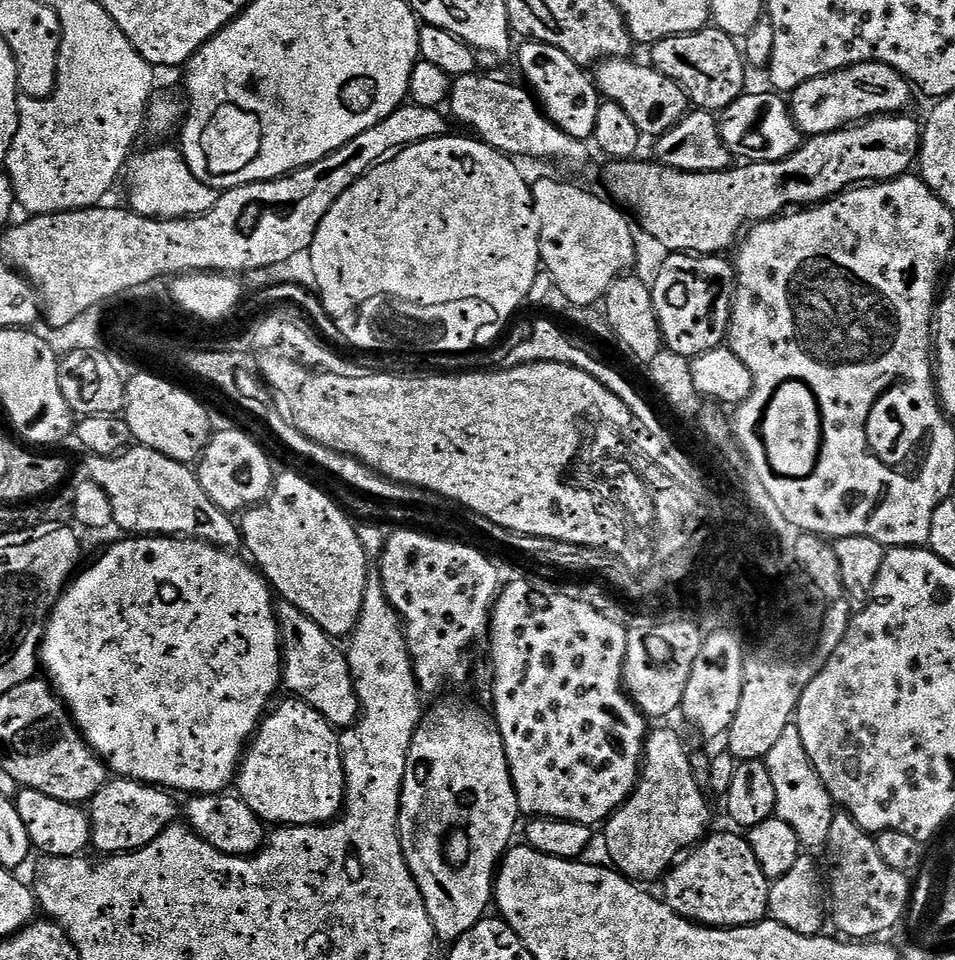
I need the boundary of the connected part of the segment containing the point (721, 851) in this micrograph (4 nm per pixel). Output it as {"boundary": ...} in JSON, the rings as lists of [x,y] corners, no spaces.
{"boundary":[[[735,831],[732,832],[709,835],[667,873],[663,881],[663,899],[687,920],[707,924],[710,928],[742,928],[746,924],[758,924],[769,915],[768,875],[762,870],[762,866],[758,866],[758,858],[754,858],[754,850],[748,845],[747,839]]]}

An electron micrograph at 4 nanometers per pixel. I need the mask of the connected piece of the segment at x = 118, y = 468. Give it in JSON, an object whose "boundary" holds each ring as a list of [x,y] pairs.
{"boundary":[[[133,446],[120,456],[96,458],[91,462],[93,463],[91,479],[109,494],[113,503],[115,527],[124,531],[121,533],[195,538],[207,540],[209,544],[224,546],[231,545],[228,543],[231,542],[232,535],[237,535],[237,521],[208,497],[200,484],[199,475],[189,465],[180,464],[176,460],[166,458],[166,454],[158,454],[158,450],[150,450],[143,446]]]}

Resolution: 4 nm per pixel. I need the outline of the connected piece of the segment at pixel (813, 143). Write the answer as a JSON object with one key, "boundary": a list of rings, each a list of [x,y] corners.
{"boundary":[[[879,115],[865,120],[859,126],[828,132],[825,136],[813,136],[807,142],[801,143],[800,149],[787,160],[769,164],[748,162],[740,166],[744,168],[736,166],[724,172],[681,172],[664,163],[651,164],[648,160],[640,160],[641,158],[613,159],[604,168],[604,184],[608,187],[607,195],[617,205],[627,209],[633,217],[636,215],[645,234],[653,236],[662,247],[668,248],[664,250],[669,253],[687,252],[697,256],[724,254],[732,243],[735,245],[741,239],[745,229],[762,220],[775,220],[789,210],[803,210],[823,204],[825,200],[830,200],[853,186],[897,180],[905,175],[911,169],[908,167],[917,163],[922,139],[921,121],[918,122],[908,115]]]}

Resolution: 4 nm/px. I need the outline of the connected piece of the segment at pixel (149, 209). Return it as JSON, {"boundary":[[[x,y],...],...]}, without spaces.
{"boundary":[[[162,146],[140,158],[133,157],[129,161],[127,174],[129,209],[142,217],[163,220],[192,219],[212,210],[220,197],[218,190],[193,176],[177,147]]]}

